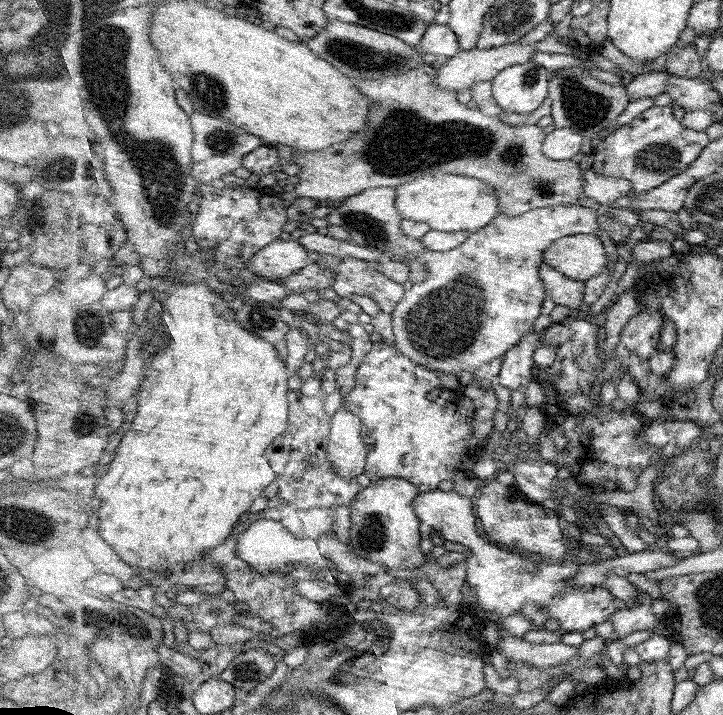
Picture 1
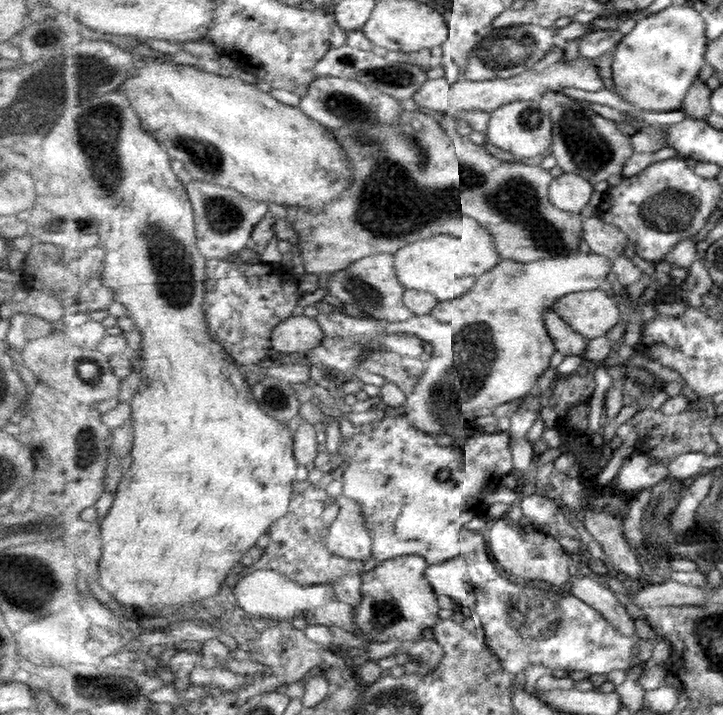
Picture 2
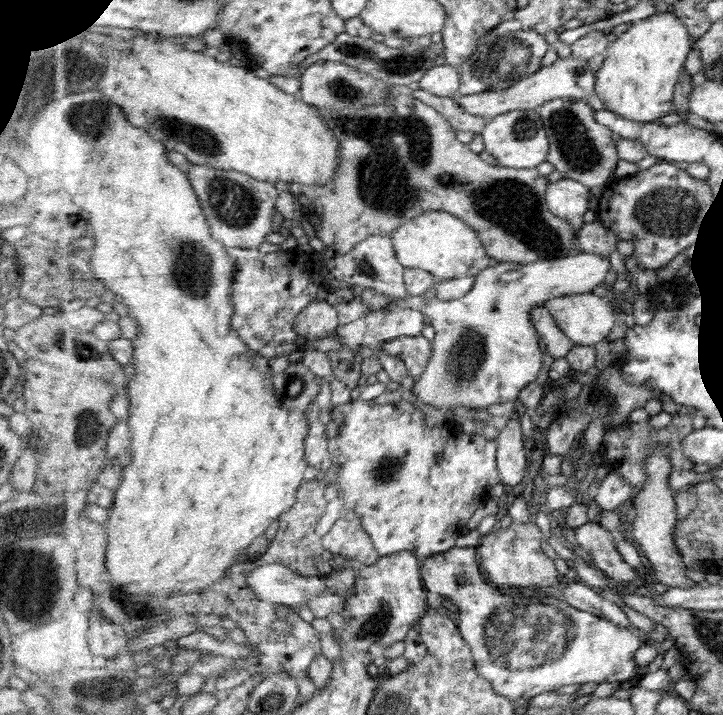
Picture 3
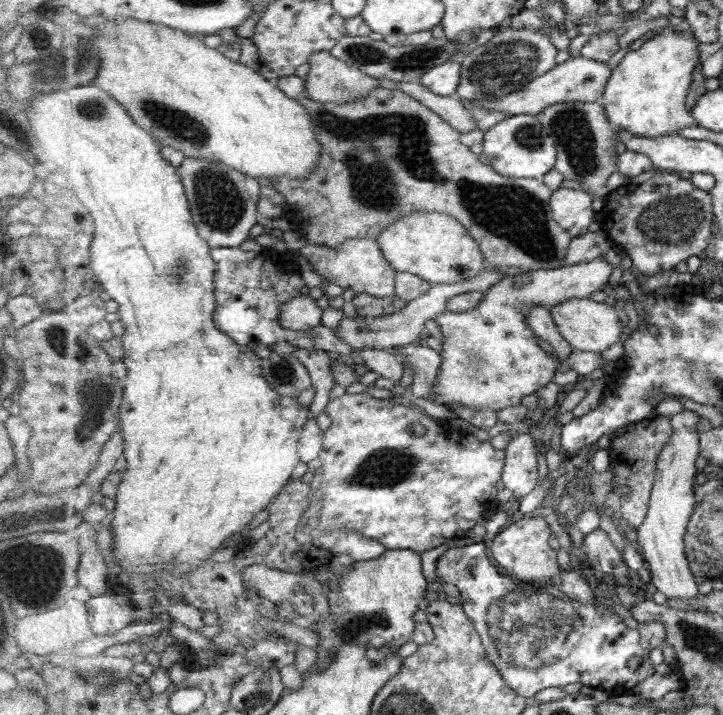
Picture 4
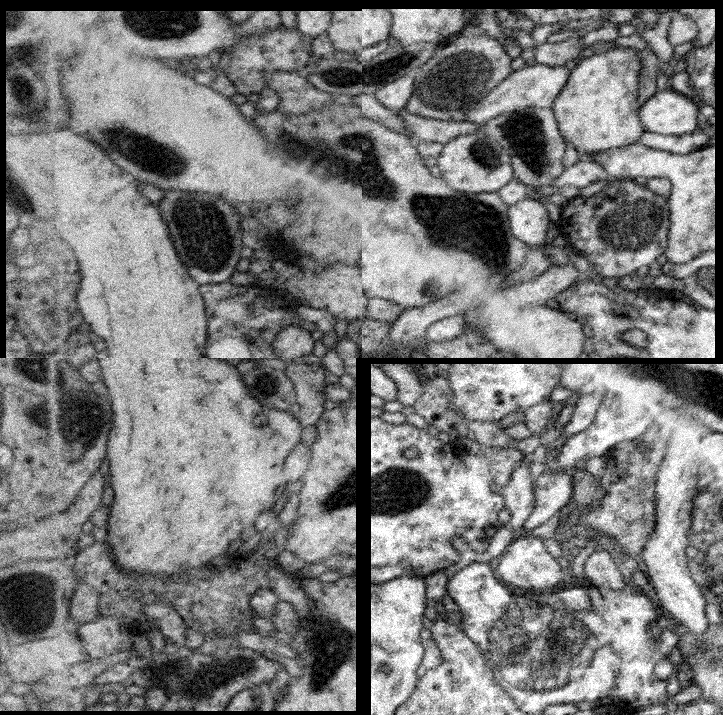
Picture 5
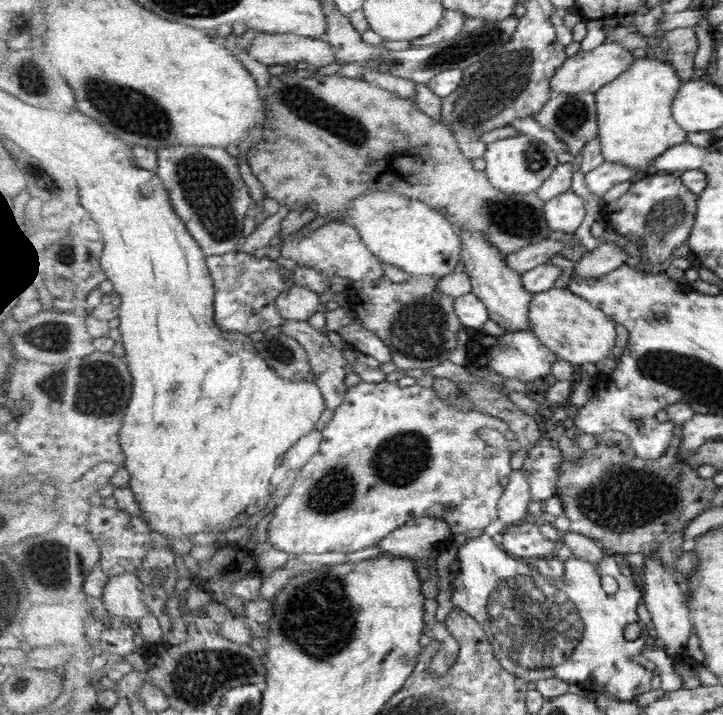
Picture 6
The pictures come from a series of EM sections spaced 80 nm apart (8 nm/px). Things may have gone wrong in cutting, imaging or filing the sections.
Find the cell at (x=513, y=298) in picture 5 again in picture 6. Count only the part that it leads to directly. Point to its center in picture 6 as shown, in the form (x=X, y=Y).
(x=607, y=258)

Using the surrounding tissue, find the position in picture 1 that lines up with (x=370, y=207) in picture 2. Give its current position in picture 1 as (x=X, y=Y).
(x=370, y=144)

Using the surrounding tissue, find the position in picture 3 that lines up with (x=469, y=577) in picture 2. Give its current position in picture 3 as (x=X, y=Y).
(x=460, y=598)

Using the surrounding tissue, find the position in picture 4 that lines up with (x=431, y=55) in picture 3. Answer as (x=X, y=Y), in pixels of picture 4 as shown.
(x=431, y=54)

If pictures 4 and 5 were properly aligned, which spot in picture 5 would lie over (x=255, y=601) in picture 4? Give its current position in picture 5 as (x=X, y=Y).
(x=247, y=621)

